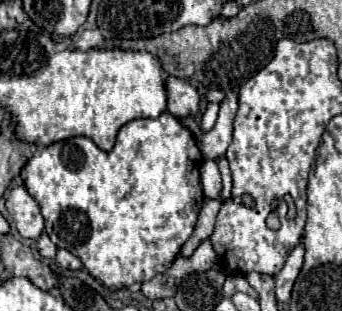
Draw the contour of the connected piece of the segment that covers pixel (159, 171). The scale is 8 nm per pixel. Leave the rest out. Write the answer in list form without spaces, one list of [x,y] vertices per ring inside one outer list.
[[[162,112],[158,118],[140,118],[140,120],[132,120],[128,124],[124,124],[118,132],[118,140],[112,148],[112,152],[104,152],[100,150],[90,138],[86,136],[78,136],[78,138],[70,138],[70,140],[62,140],[56,142],[48,148],[38,150],[26,164],[24,168],[24,184],[28,188],[28,192],[34,196],[34,200],[40,204],[42,216],[46,220],[46,234],[50,236],[50,240],[58,246],[64,248],[68,252],[72,252],[74,256],[78,256],[84,264],[84,268],[98,280],[104,282],[104,286],[108,286],[110,290],[120,290],[126,286],[132,286],[136,282],[144,282],[150,280],[152,276],[164,272],[166,268],[172,266],[172,262],[178,258],[182,244],[190,238],[196,220],[198,220],[198,212],[202,208],[204,202],[204,194],[202,194],[202,186],[200,186],[200,166],[204,164],[204,156],[200,152],[200,148],[196,146],[196,140],[192,136],[192,132],[180,122],[180,118],[172,116],[170,112]]]

